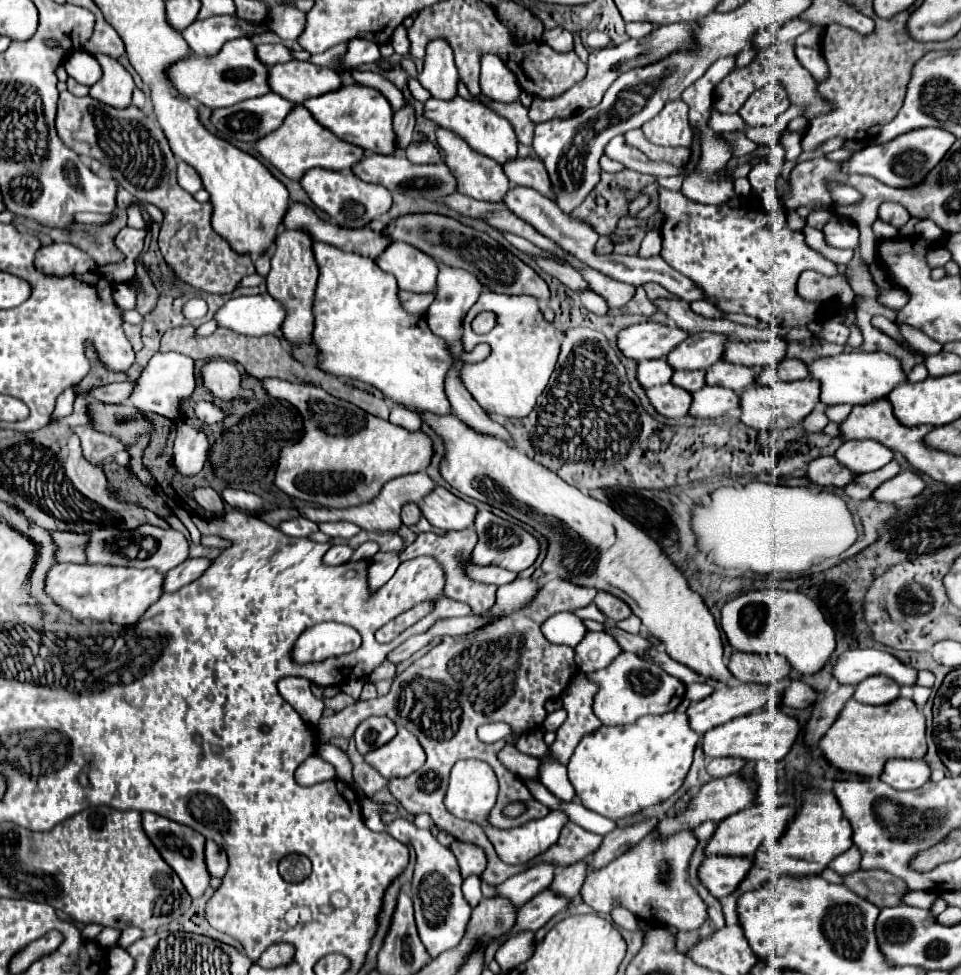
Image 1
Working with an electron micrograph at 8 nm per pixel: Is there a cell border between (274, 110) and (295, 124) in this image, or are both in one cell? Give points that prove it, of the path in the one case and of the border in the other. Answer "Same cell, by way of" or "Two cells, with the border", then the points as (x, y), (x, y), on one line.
Two cells, with the border (255, 144), (255, 142), (269, 136), (270, 133), (277, 131), (286, 120), (286, 117), (297, 108), (297, 104)

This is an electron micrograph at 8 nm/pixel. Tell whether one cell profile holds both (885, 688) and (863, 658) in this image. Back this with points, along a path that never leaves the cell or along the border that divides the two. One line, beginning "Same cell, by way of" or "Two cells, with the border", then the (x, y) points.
Two cells, with the border (855, 688), (862, 681), (865, 681), (868, 677), (874, 675), (887, 675), (888, 677), (894, 678), (894, 681), (897, 681), (901, 686)

